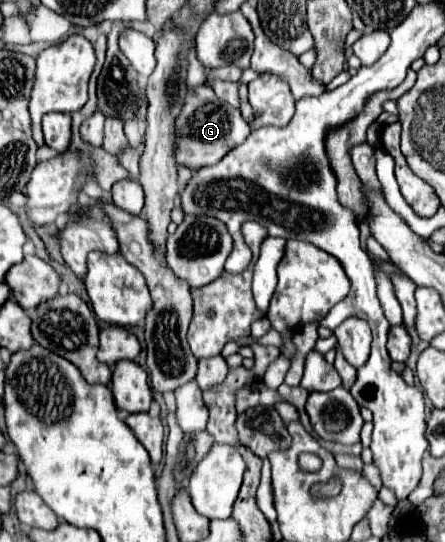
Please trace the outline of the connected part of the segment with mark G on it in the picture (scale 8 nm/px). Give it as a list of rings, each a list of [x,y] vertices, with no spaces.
[[[198,86],[194,92],[186,94],[186,104],[182,108],[182,116],[178,116],[178,164],[188,166],[190,170],[198,170],[202,166],[212,166],[234,146],[242,144],[250,134],[248,122],[242,118],[240,110],[232,108],[224,100],[220,100],[210,86]]]

